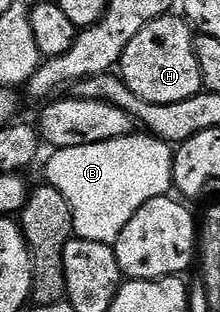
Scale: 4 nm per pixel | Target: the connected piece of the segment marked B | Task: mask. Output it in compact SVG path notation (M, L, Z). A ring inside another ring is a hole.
M148 134L124 136L102 144L59 148L52 153L45 172L48 183L59 189L71 206L73 231L82 240L114 245L127 222L147 202L173 188L173 153L170 145ZM120 164L146 164L149 181L121 192Z

